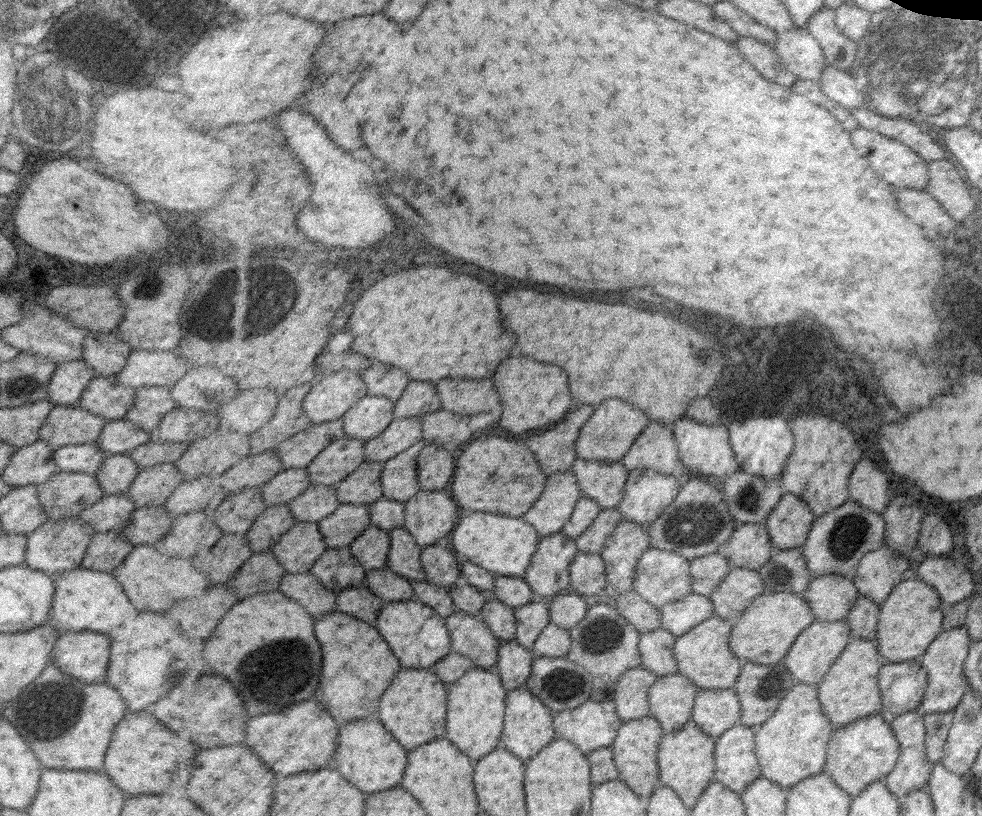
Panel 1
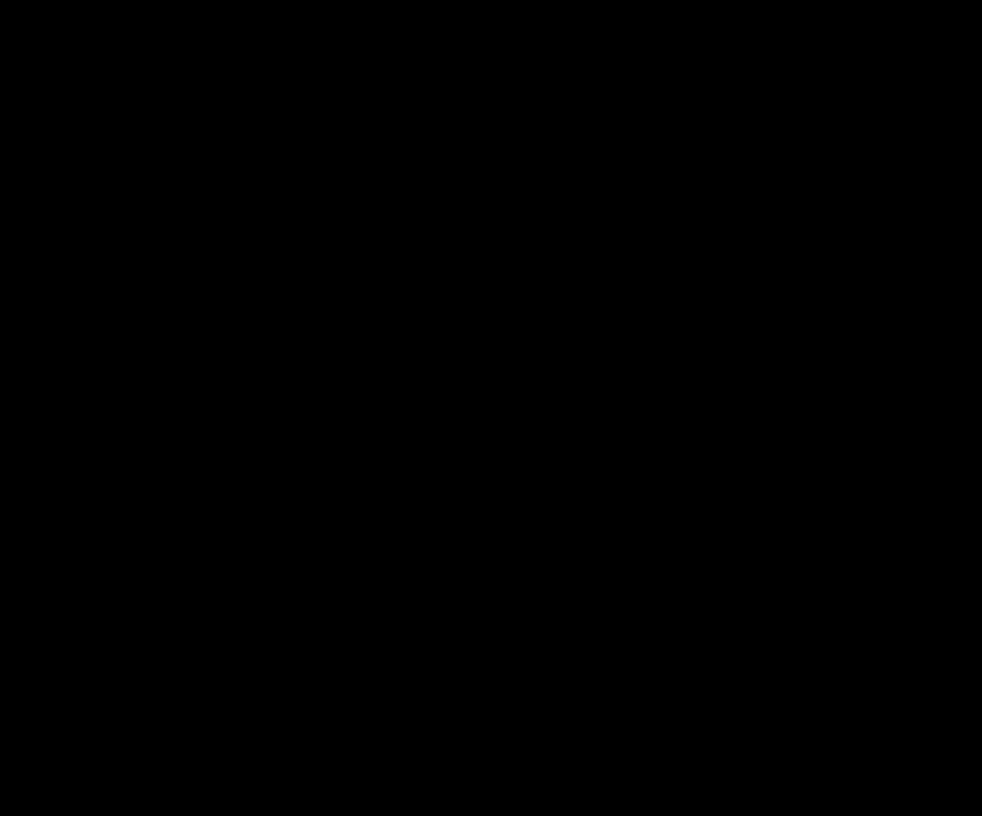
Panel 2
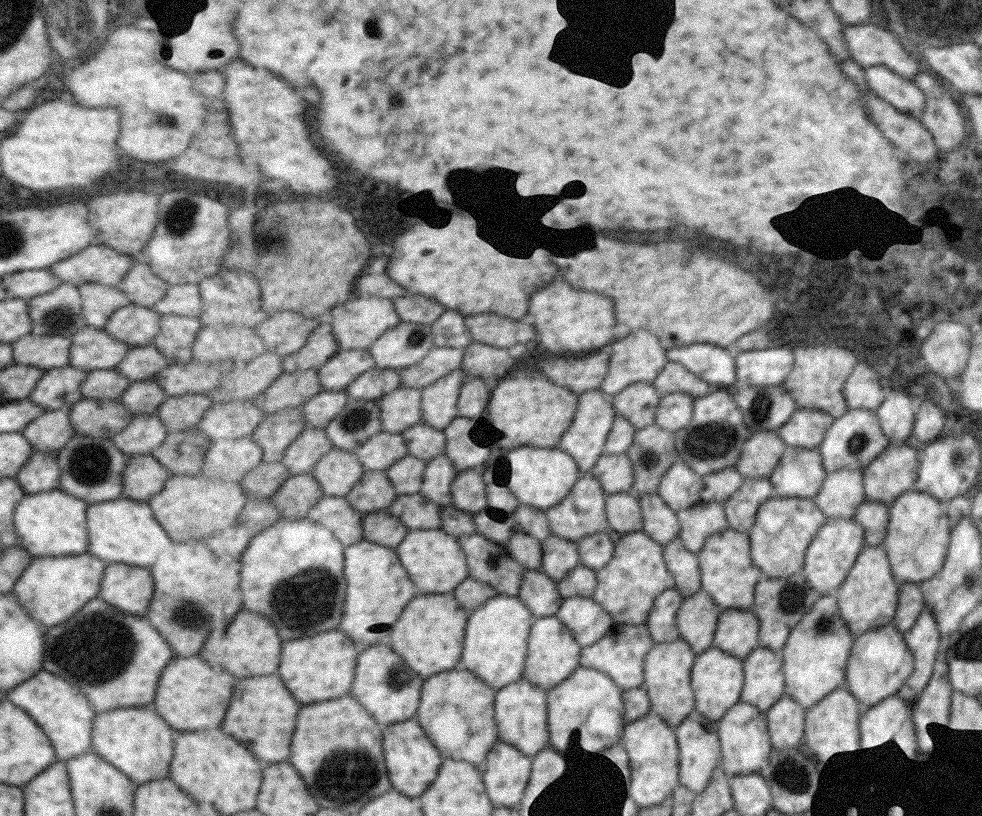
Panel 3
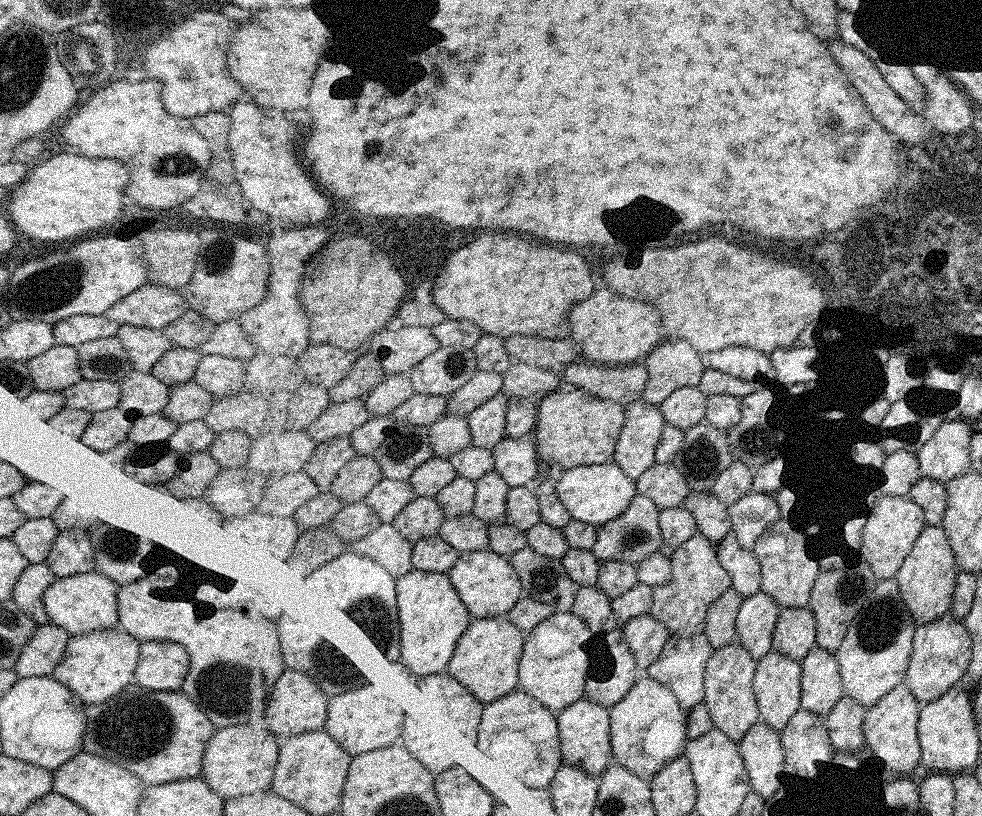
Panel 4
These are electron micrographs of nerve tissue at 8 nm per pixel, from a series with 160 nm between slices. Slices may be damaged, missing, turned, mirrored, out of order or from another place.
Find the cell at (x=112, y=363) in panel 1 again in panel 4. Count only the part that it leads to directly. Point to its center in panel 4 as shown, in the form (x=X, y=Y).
(x=191, y=329)

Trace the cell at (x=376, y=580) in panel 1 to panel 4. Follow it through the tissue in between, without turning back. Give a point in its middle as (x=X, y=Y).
(x=467, y=533)

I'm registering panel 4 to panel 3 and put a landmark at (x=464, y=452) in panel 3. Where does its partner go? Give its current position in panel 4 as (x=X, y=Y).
(x=508, y=476)

